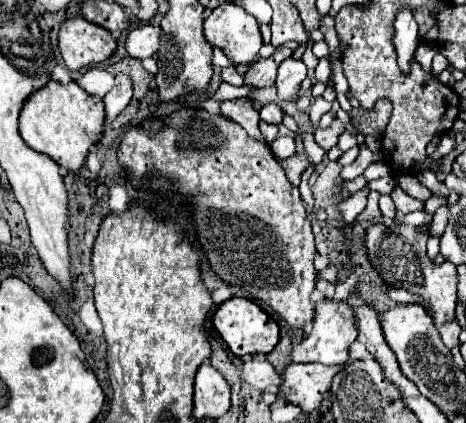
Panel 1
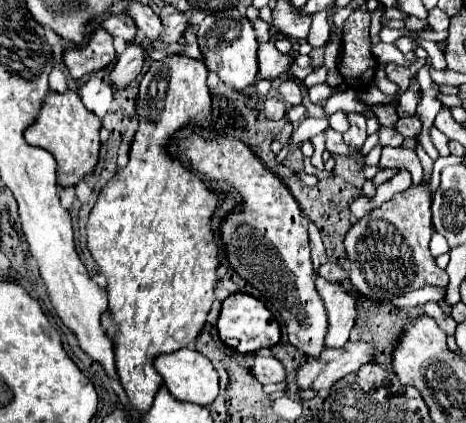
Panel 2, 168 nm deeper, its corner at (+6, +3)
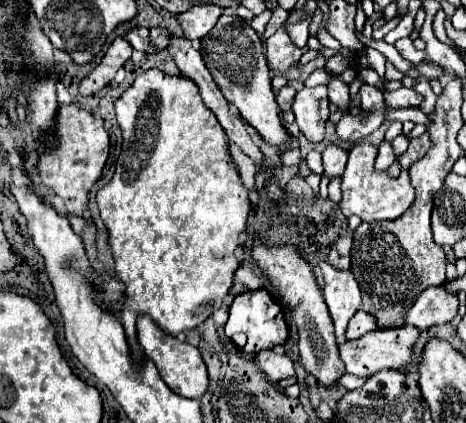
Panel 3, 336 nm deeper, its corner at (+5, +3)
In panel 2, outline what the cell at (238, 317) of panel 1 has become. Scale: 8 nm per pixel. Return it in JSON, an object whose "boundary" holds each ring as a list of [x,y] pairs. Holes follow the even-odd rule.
{"boundary":[[[233,293],[223,301],[217,329],[219,329],[221,341],[225,341],[225,339],[237,339],[239,341],[239,345],[235,347],[239,353],[255,353],[263,347],[273,347],[281,337],[279,323],[273,319],[271,311],[259,299],[245,295],[245,293]]]}

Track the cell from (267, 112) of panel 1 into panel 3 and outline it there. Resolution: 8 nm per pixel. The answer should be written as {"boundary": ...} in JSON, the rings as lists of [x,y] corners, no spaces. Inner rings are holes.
{"boundary":[[[286,85],[286,87],[282,87],[282,89],[278,91],[276,101],[278,101],[278,105],[280,105],[280,109],[282,109],[282,111],[288,111],[288,109],[292,107],[294,95],[296,95],[296,89],[294,89],[294,87],[290,87],[290,85]]]}

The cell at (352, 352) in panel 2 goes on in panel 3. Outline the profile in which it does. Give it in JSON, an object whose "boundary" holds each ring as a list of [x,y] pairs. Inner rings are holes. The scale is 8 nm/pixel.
{"boundary":[[[404,325],[400,329],[376,329],[354,341],[340,345],[340,359],[346,365],[346,373],[366,377],[382,369],[402,369],[412,361],[412,347],[420,337],[420,329],[414,325]]]}

